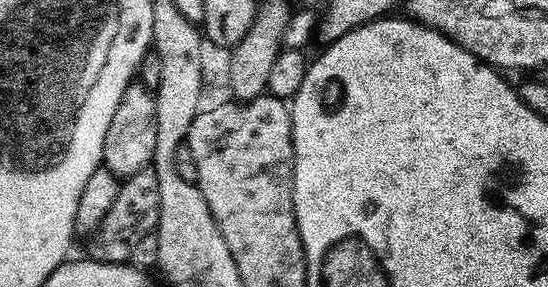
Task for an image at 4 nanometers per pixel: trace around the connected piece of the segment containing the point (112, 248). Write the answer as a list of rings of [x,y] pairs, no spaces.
[[[148,166],[137,170],[137,174],[126,177],[120,183],[117,202],[105,214],[105,222],[90,236],[86,255],[97,262],[125,264],[130,261],[133,249],[141,243],[141,238],[152,235],[159,226],[161,193],[157,191],[157,174]]]

